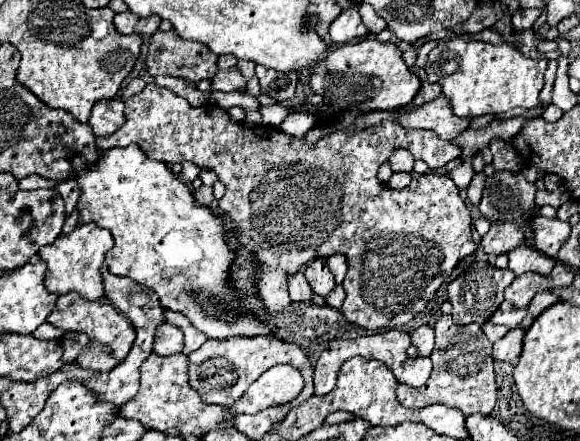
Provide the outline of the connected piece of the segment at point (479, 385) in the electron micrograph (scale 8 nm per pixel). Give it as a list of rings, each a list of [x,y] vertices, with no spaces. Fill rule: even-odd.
[[[443,314],[435,324],[435,350],[431,354],[433,372],[423,388],[405,388],[399,384],[397,400],[405,408],[423,408],[429,404],[445,404],[469,414],[489,414],[497,400],[497,384],[491,358],[491,342],[485,340],[485,334],[479,324],[457,326],[451,316]]]

